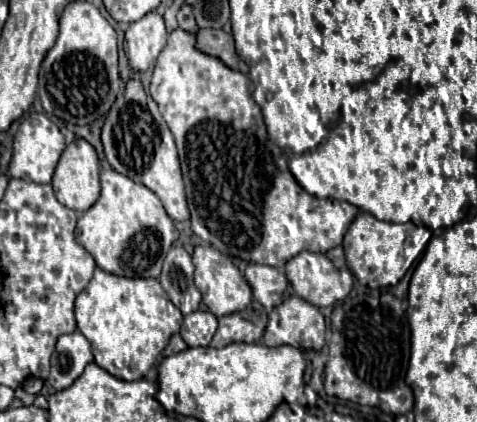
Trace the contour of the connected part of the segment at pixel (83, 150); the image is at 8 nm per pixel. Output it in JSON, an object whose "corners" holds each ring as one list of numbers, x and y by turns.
{"corners":[[84,138,74,140,62,152,60,162,56,166,56,172,54,172,54,178,52,178,56,198,64,206,68,206,70,210,86,212,98,200,98,194,100,194,100,178,98,178,98,174,100,174,100,160,98,160,98,154,96,154,94,146,88,144]]}

